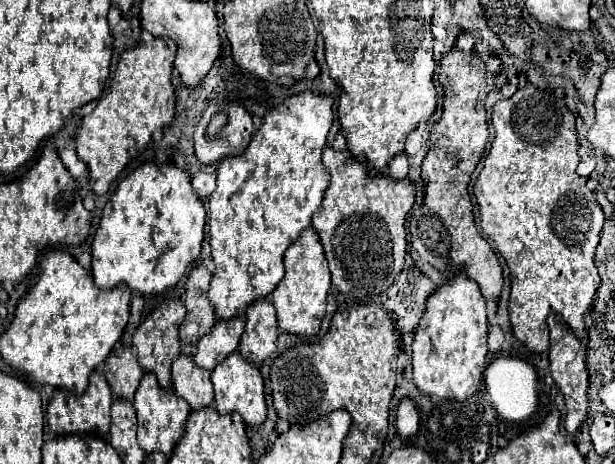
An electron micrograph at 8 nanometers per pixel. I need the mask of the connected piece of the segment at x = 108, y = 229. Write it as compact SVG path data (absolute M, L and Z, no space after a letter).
M144 162L134 168L116 188L110 198L108 210L102 212L100 226L92 240L92 276L100 288L114 288L120 284L130 286L138 294L162 294L184 276L186 268L198 258L204 238L206 210L202 200L192 188L190 174L174 164Z

